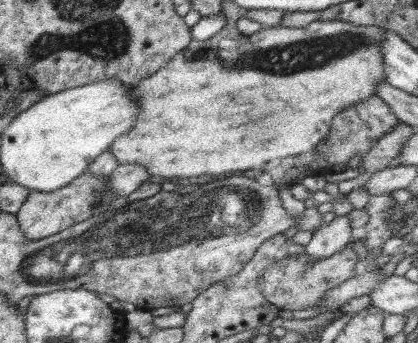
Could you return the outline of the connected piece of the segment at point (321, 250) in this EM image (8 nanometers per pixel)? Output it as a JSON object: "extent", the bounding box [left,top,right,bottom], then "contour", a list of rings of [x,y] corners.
{"extent":[305,215,351,264],"contour":[[[344,215],[333,219],[329,224],[320,226],[313,232],[311,241],[305,246],[308,264],[328,258],[349,244],[351,238],[350,219]]]}

